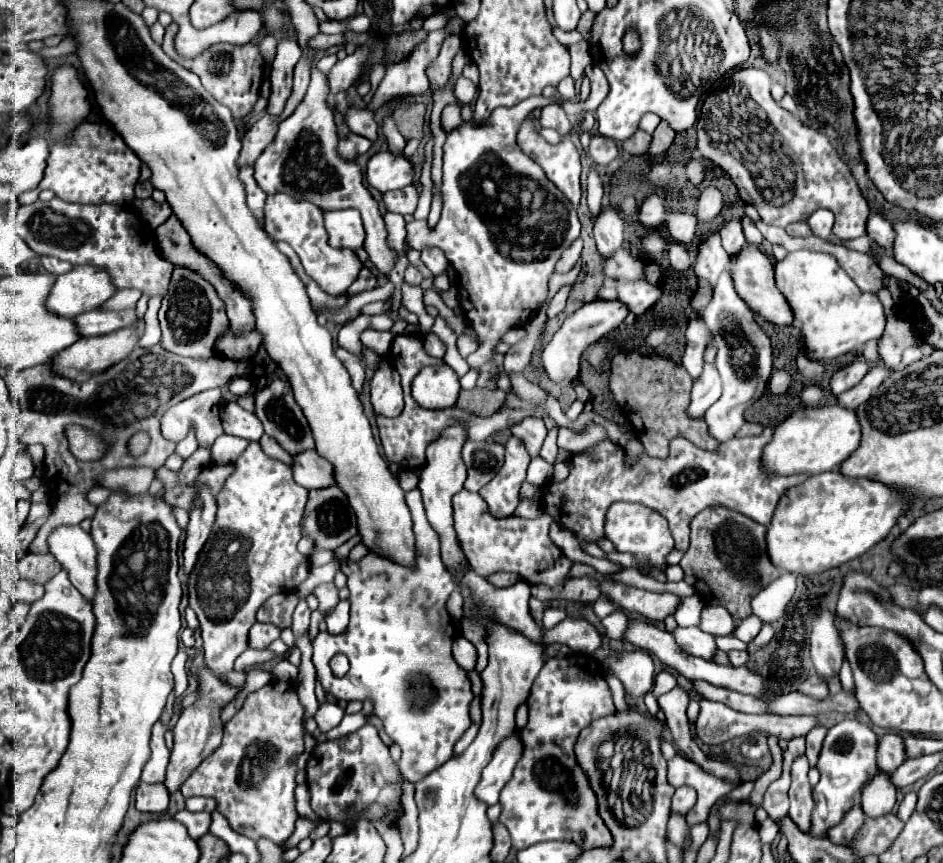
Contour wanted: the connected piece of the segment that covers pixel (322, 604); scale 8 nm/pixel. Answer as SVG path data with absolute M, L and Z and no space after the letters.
M321 584L315 590L315 596L319 598L319 610L323 616L327 616L339 602L339 590L335 588L335 584Z

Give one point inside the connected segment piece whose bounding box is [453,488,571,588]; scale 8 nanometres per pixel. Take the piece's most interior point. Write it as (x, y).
(491, 544)

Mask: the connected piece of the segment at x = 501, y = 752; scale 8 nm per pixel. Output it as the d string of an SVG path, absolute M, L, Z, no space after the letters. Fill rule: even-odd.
M513 730L493 752L491 762L483 770L483 778L479 786L475 788L475 794L479 800L483 800L487 806L497 804L499 792L507 780L511 780L511 772L521 758L523 744L519 740L519 730Z

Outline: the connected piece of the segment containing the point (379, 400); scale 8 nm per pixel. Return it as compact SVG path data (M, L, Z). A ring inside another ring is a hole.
M381 358L371 378L371 404L377 414L395 418L403 410L403 390L399 384L399 372L385 364L385 358Z

